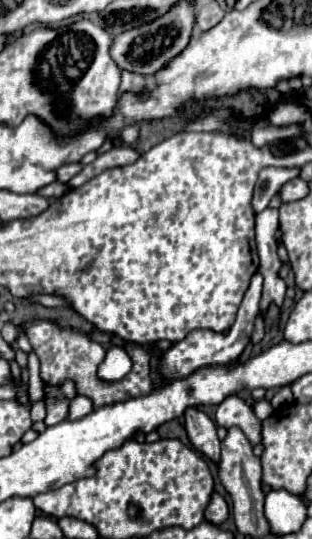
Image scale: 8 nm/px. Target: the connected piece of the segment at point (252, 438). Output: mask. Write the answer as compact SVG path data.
M229 396L217 406L215 422L223 428L239 426L253 446L261 442L261 420L257 420L253 410L239 396Z

